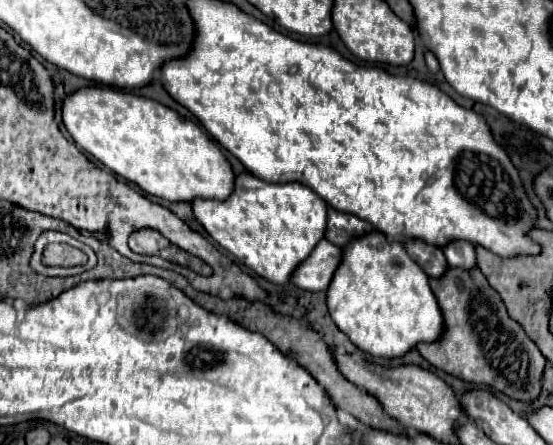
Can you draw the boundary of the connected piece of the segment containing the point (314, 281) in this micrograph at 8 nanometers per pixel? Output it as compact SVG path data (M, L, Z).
M322 239L310 257L298 265L298 269L290 275L290 283L306 291L326 291L330 279L340 265L340 247Z

